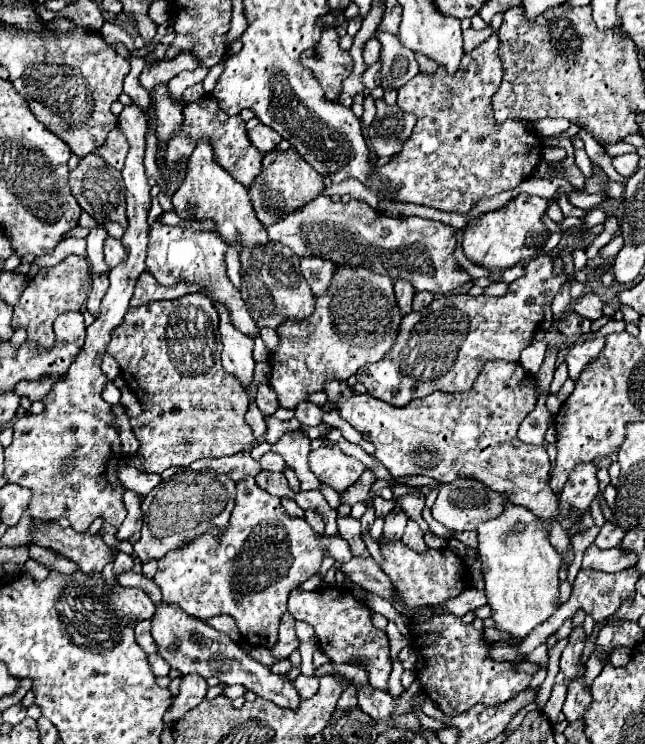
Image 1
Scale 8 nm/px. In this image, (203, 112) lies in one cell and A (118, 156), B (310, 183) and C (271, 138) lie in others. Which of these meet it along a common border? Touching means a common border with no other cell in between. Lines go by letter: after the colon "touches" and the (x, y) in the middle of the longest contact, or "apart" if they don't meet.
A: apart
B: touches (259, 172)
C: touches (253, 144)

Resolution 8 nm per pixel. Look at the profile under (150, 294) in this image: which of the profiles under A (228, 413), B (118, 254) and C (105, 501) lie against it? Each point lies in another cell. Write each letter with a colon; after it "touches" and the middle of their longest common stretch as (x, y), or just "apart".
A: touches (142, 305)
B: apart
C: touches (134, 288)

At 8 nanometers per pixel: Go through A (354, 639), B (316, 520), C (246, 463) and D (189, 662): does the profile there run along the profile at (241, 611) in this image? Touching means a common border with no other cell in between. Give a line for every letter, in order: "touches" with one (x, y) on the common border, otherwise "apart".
A: touches (288, 597)
B: touches (312, 528)
C: touches (244, 477)
D: touches (183, 610)

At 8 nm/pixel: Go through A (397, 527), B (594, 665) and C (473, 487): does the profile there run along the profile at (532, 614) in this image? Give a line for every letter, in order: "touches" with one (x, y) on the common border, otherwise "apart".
A: apart
B: apart
C: touches (495, 518)

